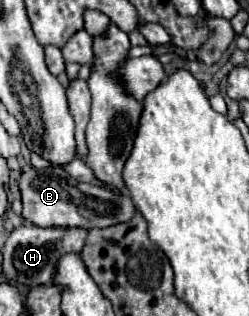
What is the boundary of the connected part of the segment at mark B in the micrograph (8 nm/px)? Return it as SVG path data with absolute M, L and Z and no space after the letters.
M32 168L22 174L20 182L22 192L22 216L36 226L50 226L50 228L108 228L114 224L128 222L136 216L136 206L130 200L128 192L112 192L102 186L80 184L76 182L66 170L54 168Z

